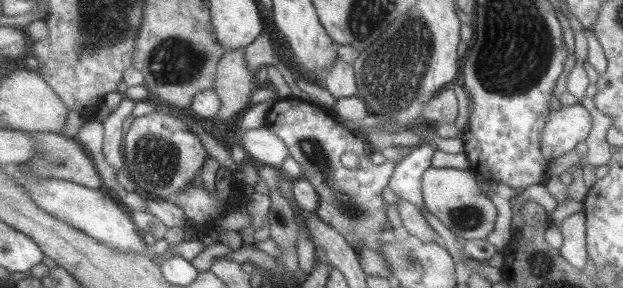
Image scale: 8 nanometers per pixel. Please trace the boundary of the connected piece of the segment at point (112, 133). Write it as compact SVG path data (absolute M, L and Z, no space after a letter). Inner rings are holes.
M122 97L120 103L114 110L111 110L110 115L105 117L103 122L103 142L101 152L104 161L108 167L116 170L125 167L125 157L120 153L120 144L122 139L122 122L127 115L131 115L135 100Z

